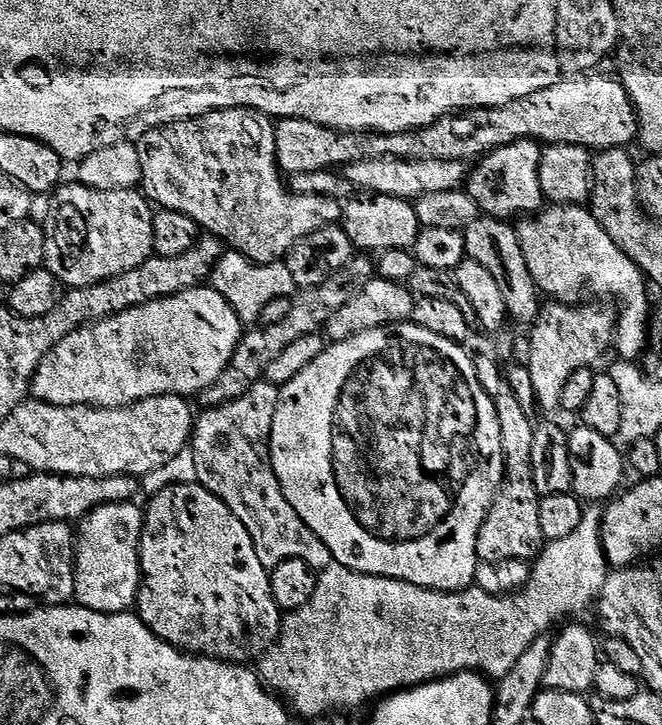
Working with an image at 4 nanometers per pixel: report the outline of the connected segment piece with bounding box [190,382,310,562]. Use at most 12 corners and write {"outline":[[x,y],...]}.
{"outline":[[273,385],[204,408],[190,441],[265,562],[310,536],[266,463]]}

